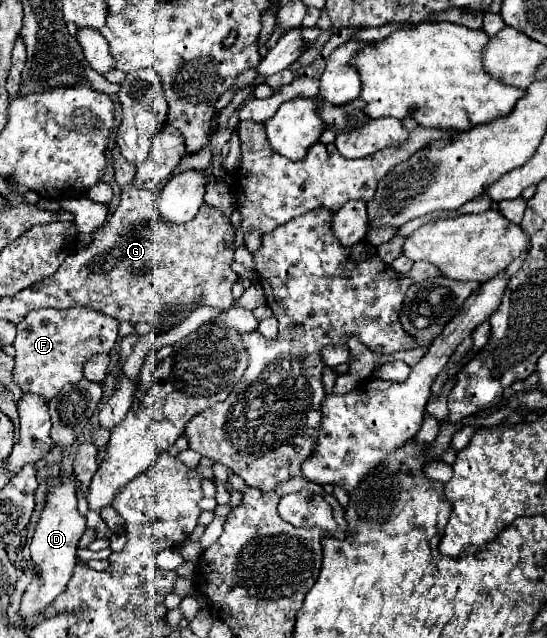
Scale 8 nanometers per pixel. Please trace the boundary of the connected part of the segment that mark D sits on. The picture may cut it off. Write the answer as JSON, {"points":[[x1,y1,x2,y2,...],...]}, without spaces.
{"points":[[66,476,66,478,68,480,64,480,64,484,60,488,56,488,54,492,48,494,46,506,40,514,40,520,36,524,36,530,34,530,34,536,30,542,30,554,32,554,32,560,38,564,40,574,26,588,26,594,22,598,22,608,20,608,22,618,40,616,44,612,44,608,48,608,48,604,52,604,52,600,56,600,56,596,64,592,64,588,68,586,68,580,76,568,76,562,78,562,78,556,76,556,78,540,80,540,82,532,86,530,86,518,80,516,80,512,76,508,76,490,74,490,72,476]]}

